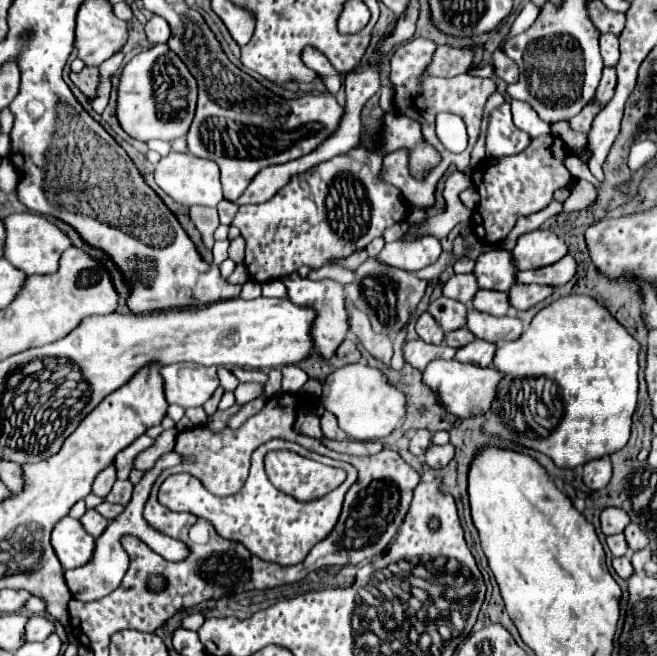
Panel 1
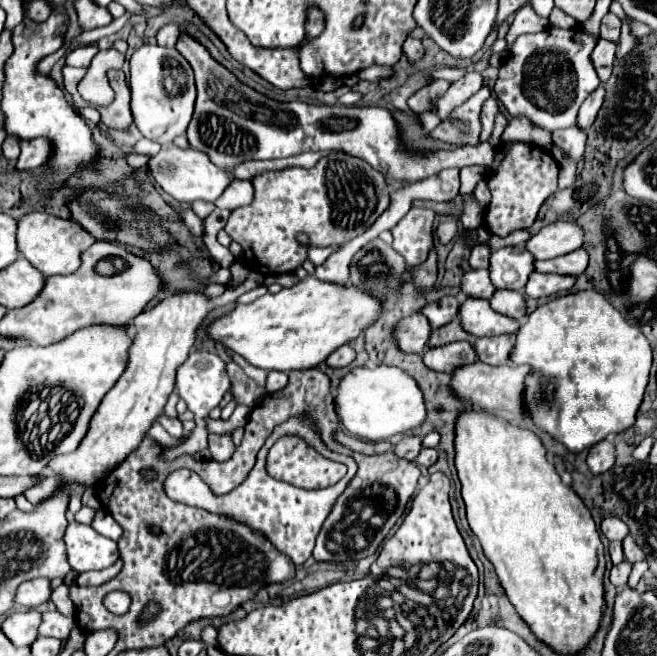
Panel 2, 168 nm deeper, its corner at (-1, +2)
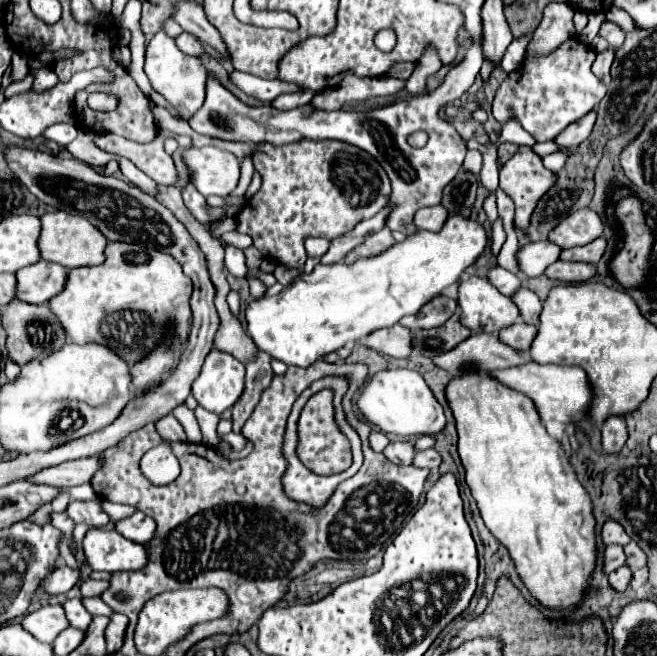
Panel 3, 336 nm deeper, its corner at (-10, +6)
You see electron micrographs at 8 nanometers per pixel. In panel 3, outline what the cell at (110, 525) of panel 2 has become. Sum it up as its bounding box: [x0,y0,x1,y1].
[116,512,156,544]

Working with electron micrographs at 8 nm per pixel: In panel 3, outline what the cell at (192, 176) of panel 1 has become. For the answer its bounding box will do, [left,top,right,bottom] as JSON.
[184,146,240,196]

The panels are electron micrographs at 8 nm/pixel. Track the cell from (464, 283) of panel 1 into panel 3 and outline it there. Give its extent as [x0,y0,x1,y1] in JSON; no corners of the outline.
[488,266,520,296]

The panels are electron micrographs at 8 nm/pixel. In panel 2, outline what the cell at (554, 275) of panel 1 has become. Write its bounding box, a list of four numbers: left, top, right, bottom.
[535,248,587,276]

